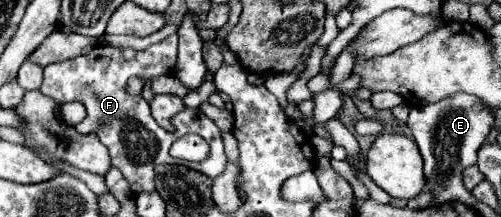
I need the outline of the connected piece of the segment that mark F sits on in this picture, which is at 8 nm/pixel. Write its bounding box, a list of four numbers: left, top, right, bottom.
[41,34,227,194]

